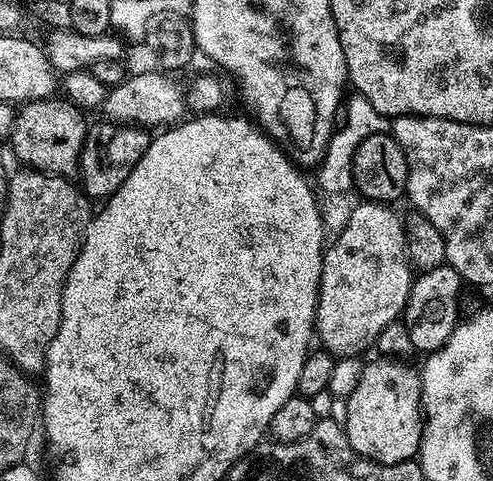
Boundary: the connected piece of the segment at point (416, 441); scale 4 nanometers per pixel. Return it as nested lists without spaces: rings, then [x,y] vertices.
[[[377,359],[365,366],[360,375],[360,383],[356,391],[345,398],[346,421],[344,428],[348,435],[348,443],[362,457],[375,461],[381,465],[395,465],[405,461],[413,461],[418,456],[418,449],[422,445],[422,379],[417,368],[409,369],[409,364],[398,359]]]

